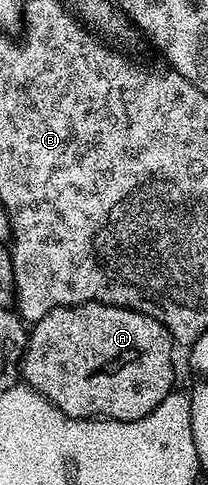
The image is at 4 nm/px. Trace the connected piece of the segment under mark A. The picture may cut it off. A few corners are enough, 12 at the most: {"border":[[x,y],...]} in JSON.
{"border":[[105,302],[31,327],[22,378],[67,418],[173,393],[158,320]]}

